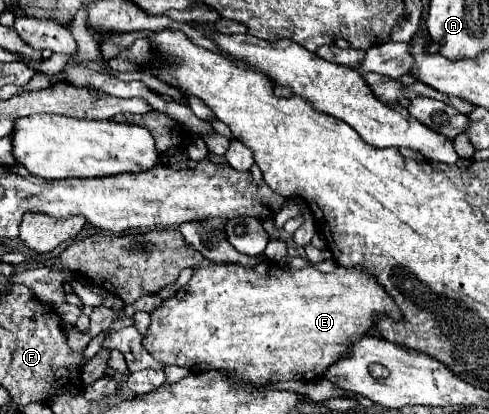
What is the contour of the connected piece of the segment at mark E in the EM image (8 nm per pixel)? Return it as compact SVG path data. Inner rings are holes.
M262 260L256 266L242 266L242 264L208 264L208 266L200 266L194 270L192 278L188 280L188 288L186 290L178 290L172 298L164 300L160 304L160 308L156 308L150 318L150 328L142 340L144 348L162 364L174 364L174 366L182 366L190 372L202 372L202 370L230 370L234 374L234 380L240 384L252 384L252 386L266 386L266 384L276 384L276 382L286 382L286 380L320 380L326 372L326 366L332 366L334 362L346 358L350 354L350 346L360 338L370 334L370 330L376 326L378 318L382 316L390 316L394 322L402 320L402 312L398 310L398 306L394 304L394 300L390 298L390 294L386 294L384 286L378 286L376 278L372 278L370 274L364 272L362 266L354 266L354 268L346 268L346 266L336 266L336 270L332 272L320 272L314 266L304 266L304 268L290 268L282 262L272 262L272 260Z

